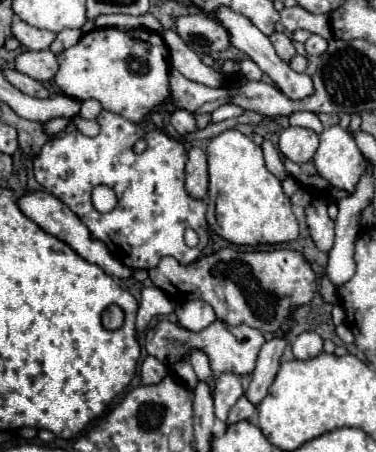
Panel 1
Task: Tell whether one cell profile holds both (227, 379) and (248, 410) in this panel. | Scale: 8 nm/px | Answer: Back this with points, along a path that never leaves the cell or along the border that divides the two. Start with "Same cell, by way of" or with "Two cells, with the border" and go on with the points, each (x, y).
Two cells, with the border (225, 422), (228, 419), (230, 410), (234, 407), (234, 404), (236, 404), (236, 402), (243, 395), (245, 395)

